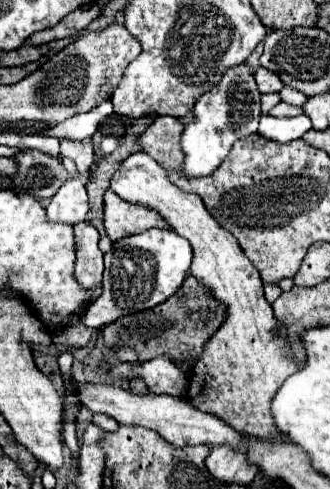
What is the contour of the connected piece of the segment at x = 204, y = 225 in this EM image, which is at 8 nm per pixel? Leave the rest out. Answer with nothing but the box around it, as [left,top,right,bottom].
[110,151,304,437]

